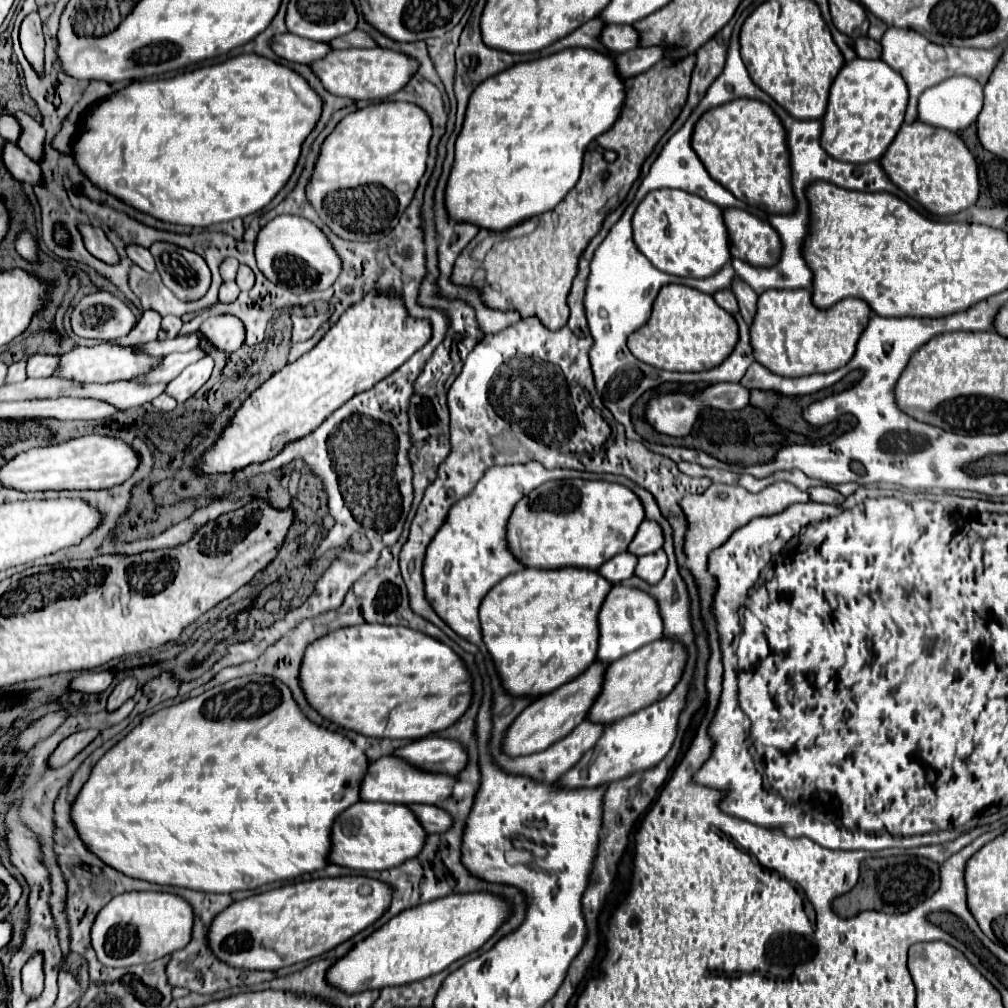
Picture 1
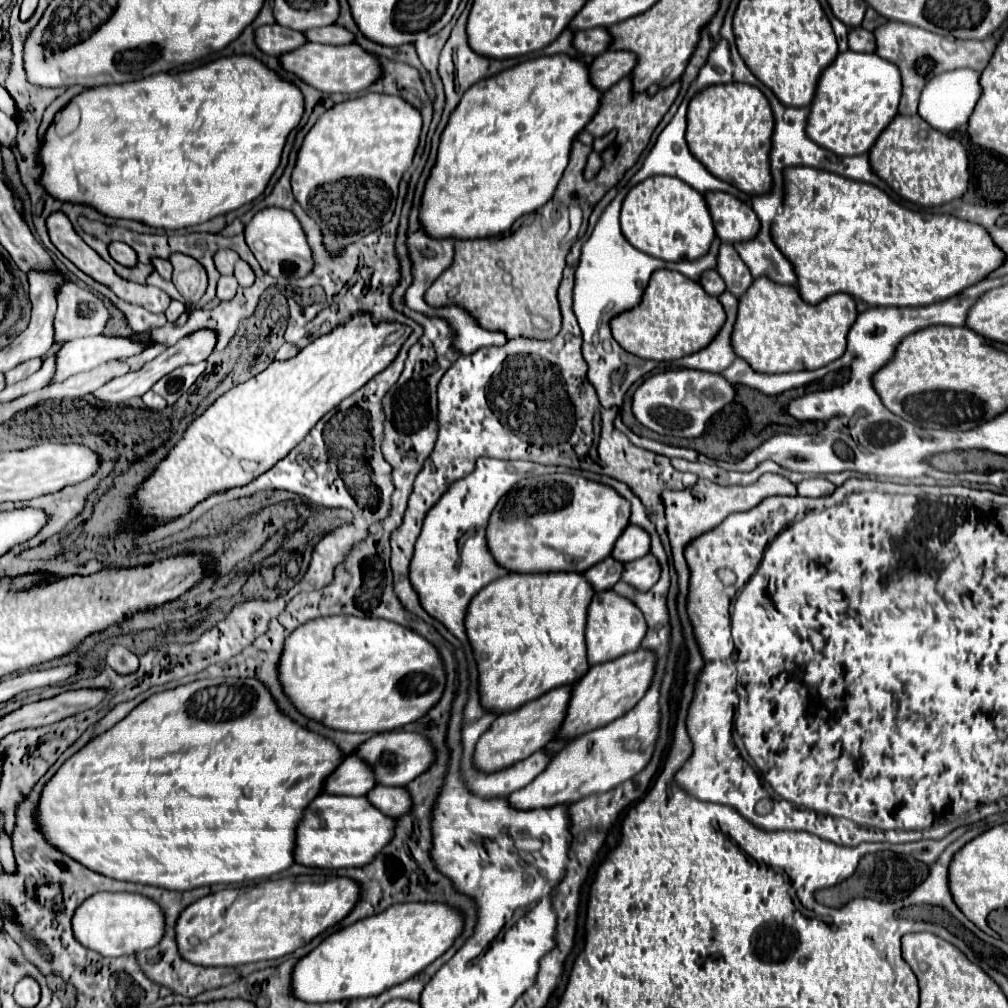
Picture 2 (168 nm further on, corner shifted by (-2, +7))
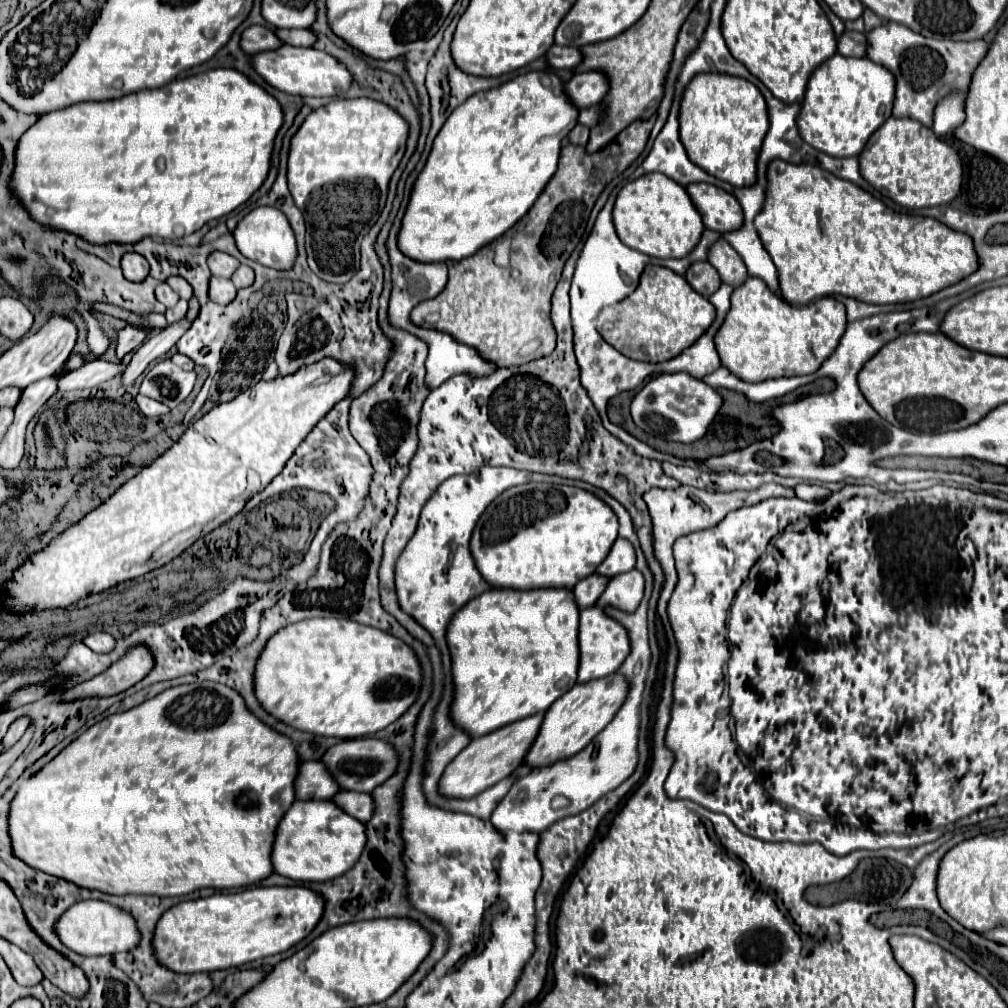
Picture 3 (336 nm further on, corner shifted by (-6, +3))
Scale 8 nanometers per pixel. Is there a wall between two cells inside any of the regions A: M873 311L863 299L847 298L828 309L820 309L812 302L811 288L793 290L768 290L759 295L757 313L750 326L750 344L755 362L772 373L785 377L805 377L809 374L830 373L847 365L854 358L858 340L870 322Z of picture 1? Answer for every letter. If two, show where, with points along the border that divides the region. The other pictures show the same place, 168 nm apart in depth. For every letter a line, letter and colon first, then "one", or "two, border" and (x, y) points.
A: one

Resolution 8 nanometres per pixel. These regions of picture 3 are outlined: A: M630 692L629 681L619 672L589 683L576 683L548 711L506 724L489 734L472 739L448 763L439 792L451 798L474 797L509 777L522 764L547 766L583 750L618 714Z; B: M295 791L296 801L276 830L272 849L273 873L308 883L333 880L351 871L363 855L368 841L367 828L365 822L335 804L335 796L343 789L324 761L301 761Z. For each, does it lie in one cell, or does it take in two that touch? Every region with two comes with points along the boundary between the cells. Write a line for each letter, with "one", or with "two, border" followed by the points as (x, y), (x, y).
A: two, border (545, 712), (533, 744), (525, 755), (525, 763)
B: two, border (296, 800), (315, 799), (333, 800)

